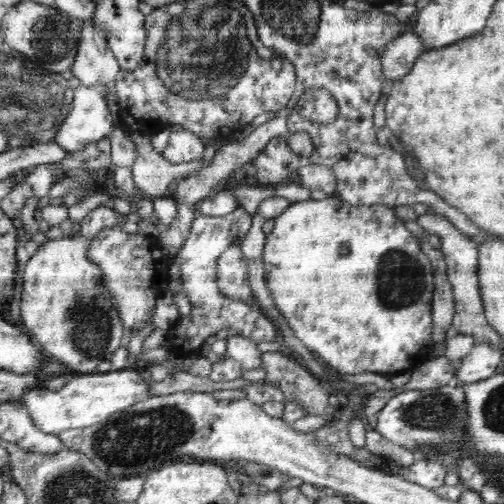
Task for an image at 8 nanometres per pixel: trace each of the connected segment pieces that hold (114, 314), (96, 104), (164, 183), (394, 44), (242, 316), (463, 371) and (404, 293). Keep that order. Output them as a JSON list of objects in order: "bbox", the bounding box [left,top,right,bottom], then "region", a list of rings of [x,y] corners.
[{"bbox":[22,205,126,374],"region":[[[106,205],[91,210],[80,222],[78,236],[64,235],[39,245],[36,253],[26,261],[22,284],[22,321],[28,335],[48,356],[60,361],[74,374],[97,373],[110,364],[112,355],[122,347],[125,334],[122,319],[114,307],[112,293],[106,289],[104,275],[98,264],[88,257],[88,246],[104,228],[122,228],[126,215]]]},{"bbox":[54,85,118,153],"region":[[[80,85],[75,89],[74,96],[72,96],[72,92],[66,92],[66,94],[70,94],[72,108],[56,131],[54,142],[57,142],[66,152],[72,153],[82,150],[90,143],[100,143],[104,137],[110,136],[118,124],[113,122],[101,88]]]},{"bbox":[130,132,210,198],"region":[[[140,132],[133,133],[130,139],[138,151],[138,158],[130,167],[133,180],[144,195],[150,198],[170,196],[168,188],[174,180],[188,177],[210,164],[201,158],[190,162],[173,163],[156,152],[150,138],[142,136]]]},{"bbox":[381,32,424,82],"region":[[[414,32],[400,33],[393,38],[381,56],[381,69],[386,80],[396,82],[402,78],[424,51],[422,39]]]},{"bbox":[168,207,281,356],"region":[[[242,207],[222,216],[204,216],[199,213],[190,226],[190,236],[173,259],[180,267],[180,276],[185,294],[192,305],[189,316],[181,316],[174,327],[170,329],[168,344],[170,351],[182,356],[192,352],[200,352],[213,337],[220,334],[240,335],[259,344],[263,342],[281,342],[280,333],[260,308],[250,300],[247,302],[232,300],[225,297],[218,288],[217,260],[220,254],[229,246],[242,244],[246,234],[252,227],[253,216]]]},{"bbox":[454,342,503,384],"region":[[[488,342],[475,344],[471,352],[462,358],[462,364],[456,372],[454,381],[461,384],[474,384],[497,374],[502,362],[503,350]]]},{"bbox":[263,194,435,376],"region":[[[330,194],[322,200],[310,198],[305,201],[291,203],[280,216],[275,218],[274,228],[267,234],[263,250],[263,263],[265,266],[266,287],[270,291],[274,304],[285,318],[290,314],[288,324],[289,328],[294,330],[293,335],[311,353],[318,354],[328,364],[328,367],[335,368],[340,375],[357,375],[371,372],[390,376],[399,372],[410,372],[427,362],[434,349],[433,292],[435,282],[433,279],[433,266],[429,256],[422,251],[418,239],[406,229],[405,222],[396,217],[394,210],[395,207],[378,203],[370,206],[354,206],[344,201],[344,199],[340,199],[336,194]]]}]

